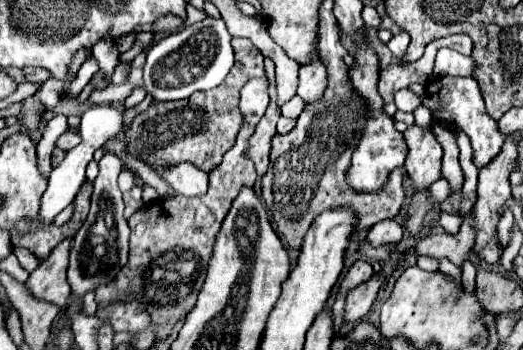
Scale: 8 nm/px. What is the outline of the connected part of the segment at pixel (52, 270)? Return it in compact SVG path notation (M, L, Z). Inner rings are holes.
M65 239L63 243L59 243L51 251L51 255L45 257L41 265L29 275L25 283L27 291L35 299L55 303L61 309L69 305L69 295L71 295L71 287L65 275L67 263L69 263L69 247L71 247L71 239Z

